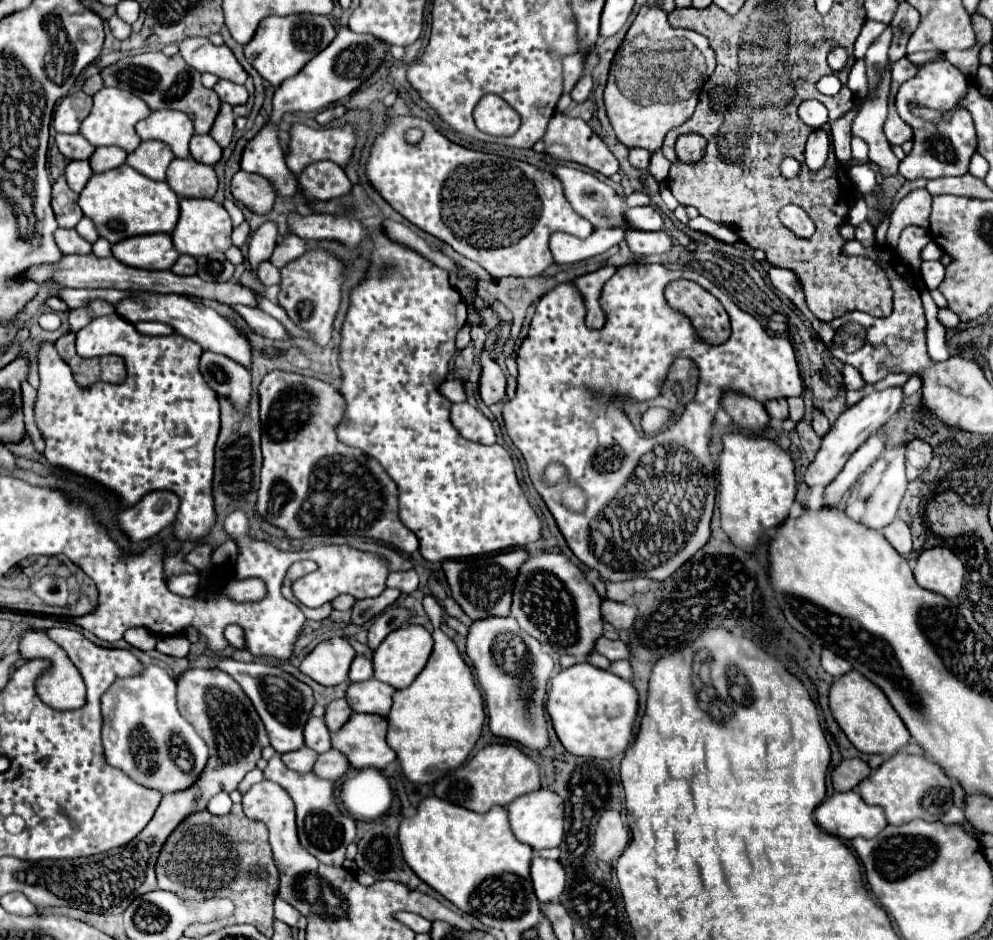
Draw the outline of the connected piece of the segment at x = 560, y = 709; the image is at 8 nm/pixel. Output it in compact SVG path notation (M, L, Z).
M578 662L552 678L546 710L558 740L570 754L610 760L630 744L632 724L638 712L638 692L628 680L614 676L608 670L594 668L588 662Z

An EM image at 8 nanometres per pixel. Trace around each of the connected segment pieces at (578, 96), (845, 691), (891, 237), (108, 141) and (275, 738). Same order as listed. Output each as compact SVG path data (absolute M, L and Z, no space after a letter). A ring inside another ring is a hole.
M586 72L586 74L580 76L580 80L576 82L576 86L574 86L574 90L570 92L570 96L572 96L574 102L584 102L584 100L588 98L590 90L592 90L592 76Z
M852 670L844 674L844 678L836 678L830 688L830 710L848 740L866 754L882 754L882 756L894 756L900 748L904 748L910 740L910 732L892 708L890 700L884 696L876 684L872 684L868 678L860 676L860 672Z
M918 190L918 196L906 196L898 202L894 212L890 214L890 228L888 228L888 234L886 234L888 246L896 248L896 240L906 226L928 228L930 202L932 202L932 198L926 190Z
M102 88L100 92L94 94L92 112L80 126L80 134L86 136L86 140L94 146L118 146L126 152L132 152L142 142L140 136L136 134L134 126L136 126L136 122L150 116L150 112L152 110L136 94L132 94L128 90L120 90L120 88Z
M222 660L218 662L218 668L232 674L234 680L238 680L238 684L242 686L242 690L246 692L246 696L252 700L256 712L260 714L270 744L280 752L292 752L304 746L304 724L310 718L310 712L314 708L314 696L312 696L312 688L304 682L300 682L298 678L294 678L292 674L268 666L268 664L244 664L238 660Z

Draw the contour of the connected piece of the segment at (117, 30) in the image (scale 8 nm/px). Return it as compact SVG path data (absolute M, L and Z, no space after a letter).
M116 14L108 20L108 26L110 26L112 34L114 34L118 40L128 38L128 36L130 36L130 32L132 32L132 26L130 26L128 22L124 22L124 20L122 20L120 16L116 16Z

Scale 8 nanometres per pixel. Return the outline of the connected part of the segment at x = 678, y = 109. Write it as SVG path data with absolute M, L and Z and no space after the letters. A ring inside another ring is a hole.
M660 4L642 6L614 56L604 90L606 114L616 138L626 148L644 148L652 154L660 150L664 136L692 118L700 88L714 72L714 66L716 56L706 36L694 30L672 28Z

